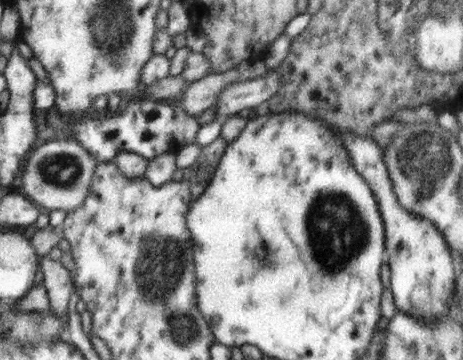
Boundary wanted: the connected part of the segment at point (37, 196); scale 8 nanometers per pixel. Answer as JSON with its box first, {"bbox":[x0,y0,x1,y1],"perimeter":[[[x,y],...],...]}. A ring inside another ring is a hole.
{"bbox":[20,139,97,211],"perimeter":[[[50,139],[33,152],[22,168],[20,181],[22,182],[23,195],[44,209],[62,209],[72,211],[80,207],[82,199],[86,199],[90,191],[90,179],[96,169],[97,161],[90,152],[86,152],[76,141],[67,139]]]}

